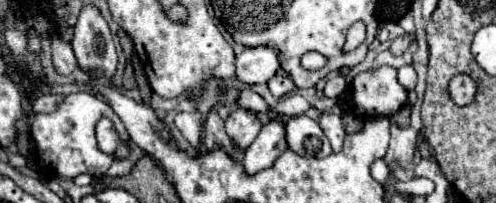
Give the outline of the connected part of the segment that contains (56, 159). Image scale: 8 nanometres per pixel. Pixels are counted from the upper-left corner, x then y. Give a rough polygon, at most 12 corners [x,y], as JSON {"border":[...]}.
{"border":[[97,95],[63,97],[37,113],[31,135],[39,159],[61,179],[101,177],[113,159],[97,149],[101,117],[129,139]]}

